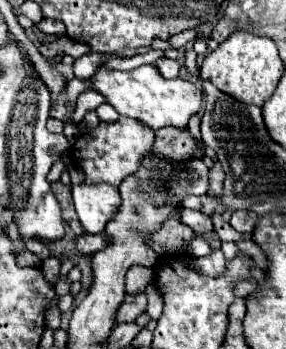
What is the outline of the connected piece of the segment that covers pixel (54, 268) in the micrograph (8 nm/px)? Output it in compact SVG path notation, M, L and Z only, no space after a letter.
M47 258L41 262L41 272L47 278L47 282L55 284L59 280L59 266L61 266L61 262L57 258Z

